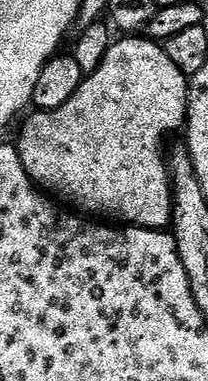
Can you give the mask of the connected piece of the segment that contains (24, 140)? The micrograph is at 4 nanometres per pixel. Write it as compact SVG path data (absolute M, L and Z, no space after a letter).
M127 35L119 40L111 44L101 67L97 67L95 73L88 73L84 76L77 95L73 95L73 99L69 99L69 103L65 103L65 107L32 112L32 117L24 123L23 130L19 133L17 148L21 155L21 163L25 163L25 171L31 176L36 186L50 194L52 198L58 199L64 206L70 207L83 215L100 213L103 216L100 218L111 223L122 223L127 227L166 230L173 221L173 190L169 165L163 162L163 140L170 133L175 133L178 129L180 132L184 128L187 119L189 79L183 74L181 67L176 67L173 59L169 59L166 48L160 42L150 40L143 35Z

